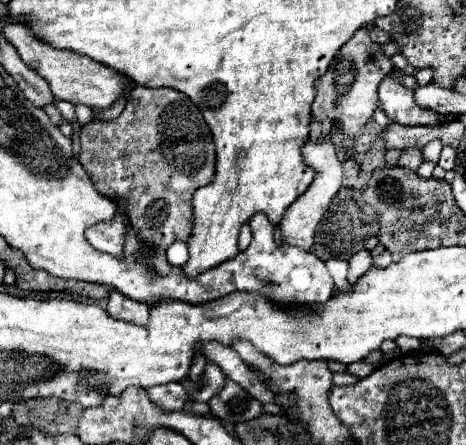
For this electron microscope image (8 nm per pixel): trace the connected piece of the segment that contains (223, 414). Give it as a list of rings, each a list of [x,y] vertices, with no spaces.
[[[228,381],[224,389],[208,401],[214,417],[226,423],[244,423],[264,413],[262,403],[250,397],[238,383]]]

